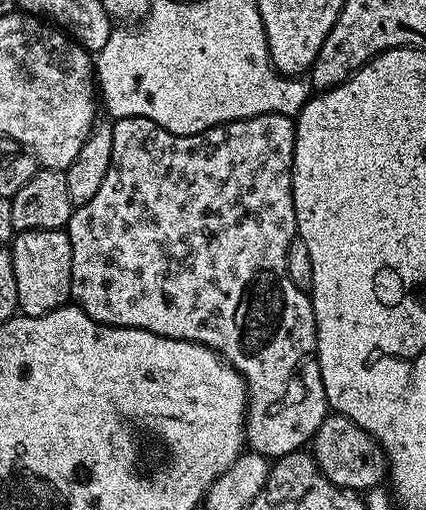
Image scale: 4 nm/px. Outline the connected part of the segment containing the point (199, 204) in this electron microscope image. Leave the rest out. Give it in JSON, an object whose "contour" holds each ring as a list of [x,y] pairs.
{"contour":[[[267,113],[266,115],[258,115],[257,117],[247,117],[241,121],[231,121],[229,125],[219,125],[213,129],[207,129],[205,133],[195,133],[194,135],[186,135],[179,137],[170,131],[166,131],[162,127],[158,127],[158,123],[154,123],[150,119],[142,119],[141,117],[118,117],[115,118],[112,130],[114,131],[114,155],[110,155],[110,171],[106,171],[106,179],[102,179],[102,187],[98,187],[98,191],[94,194],[94,199],[90,199],[90,203],[78,205],[73,208],[72,218],[68,221],[66,232],[70,239],[70,247],[72,248],[72,295],[71,300],[75,302],[79,308],[83,309],[86,315],[90,315],[94,320],[99,321],[101,325],[121,325],[127,329],[145,329],[151,333],[157,333],[163,337],[173,337],[179,341],[193,341],[199,345],[205,345],[207,349],[213,349],[219,353],[229,365],[235,367],[239,371],[244,383],[248,387],[248,412],[246,414],[246,445],[251,452],[261,453],[263,457],[275,459],[284,457],[287,453],[295,453],[303,450],[305,446],[311,442],[313,435],[318,431],[318,427],[324,422],[325,417],[329,416],[328,400],[326,399],[326,391],[322,383],[322,375],[320,374],[320,360],[316,358],[316,320],[314,319],[314,311],[312,310],[311,296],[305,290],[294,287],[294,283],[290,283],[290,275],[286,267],[286,259],[288,258],[288,248],[292,242],[292,238],[297,236],[296,232],[296,216],[294,215],[294,199],[292,198],[292,156],[294,155],[294,139],[296,138],[296,127],[293,118],[286,115],[278,115],[277,113]]]}

